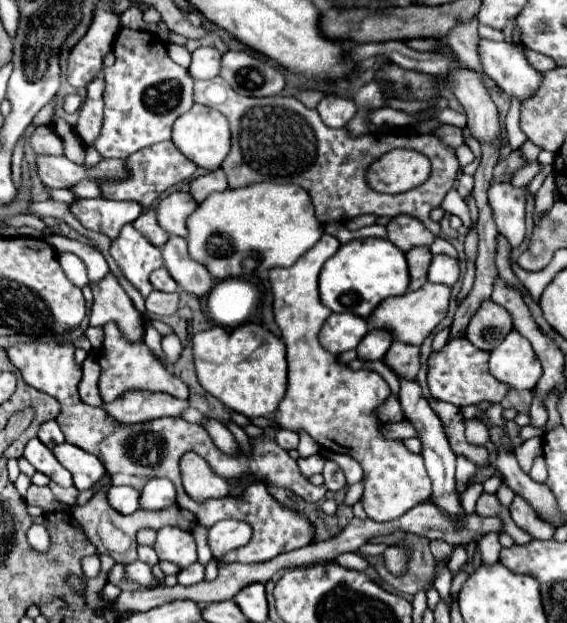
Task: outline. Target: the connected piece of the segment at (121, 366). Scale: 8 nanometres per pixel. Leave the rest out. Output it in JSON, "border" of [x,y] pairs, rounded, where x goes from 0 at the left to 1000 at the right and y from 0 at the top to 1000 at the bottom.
{"border":[[[190,515],[183,522],[183,551],[180,560],[173,567],[173,583],[180,589],[180,602],[176,602],[176,631],[183,644],[201,644],[212,631],[219,628],[233,628],[233,624],[247,624],[247,628],[289,628],[303,637],[325,637],[332,640],[335,624],[332,618],[310,605],[303,599],[303,592],[296,586],[289,586],[265,560],[254,547],[226,547],[212,525],[205,522],[205,515]]]}

